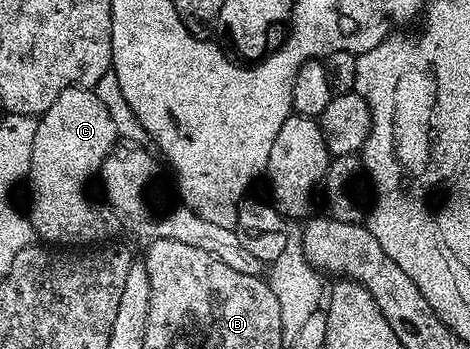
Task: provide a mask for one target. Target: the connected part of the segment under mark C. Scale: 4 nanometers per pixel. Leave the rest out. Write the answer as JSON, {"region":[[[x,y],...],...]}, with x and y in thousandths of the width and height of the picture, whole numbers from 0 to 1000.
{"region":[[[153,246],[134,264],[126,264],[126,275],[117,287],[117,298],[109,298],[109,309],[100,309],[96,327],[79,338],[79,375],[74,378],[74,413],[66,424],[66,470],[62,473],[62,504],[57,513],[57,536],[62,533],[62,590],[57,587],[57,622],[70,648],[70,668],[89,696],[119,699],[130,711],[155,711],[162,693],[198,693],[189,699],[206,699],[213,682],[232,682],[245,656],[245,628],[238,596],[221,576],[189,567],[189,519],[204,513],[215,493],[215,473],[221,458],[243,430],[245,410],[251,404],[245,378],[245,352],[236,344],[236,330],[228,321],[228,309],[219,309],[219,298],[211,287],[211,275],[196,258],[177,246]]]}

